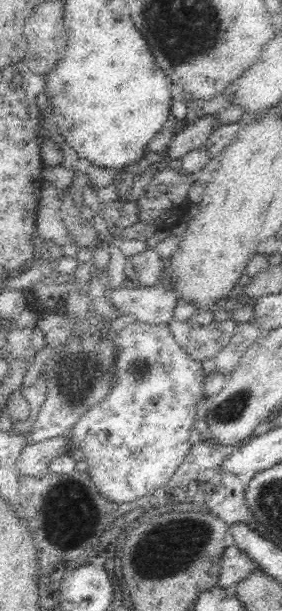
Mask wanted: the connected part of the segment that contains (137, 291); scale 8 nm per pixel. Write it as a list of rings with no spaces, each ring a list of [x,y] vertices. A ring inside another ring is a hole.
[[[127,283],[113,290],[110,300],[125,313],[132,313],[136,322],[162,325],[173,320],[178,294],[158,286],[144,287]]]

